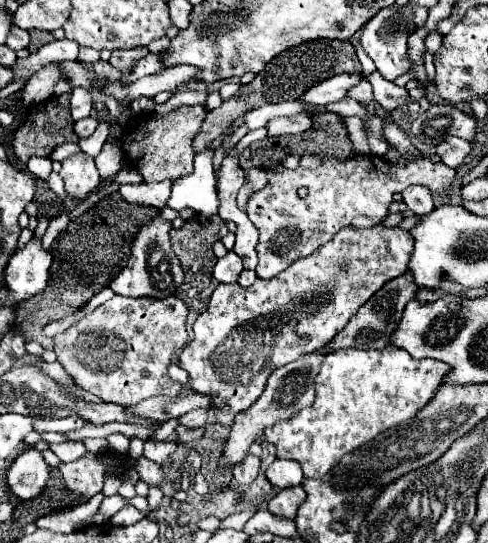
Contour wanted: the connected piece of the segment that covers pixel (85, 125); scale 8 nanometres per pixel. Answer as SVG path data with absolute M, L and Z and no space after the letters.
M87 117L87 119L81 119L81 121L75 123L77 137L89 137L89 135L93 135L95 129L97 129L97 119L95 117Z

